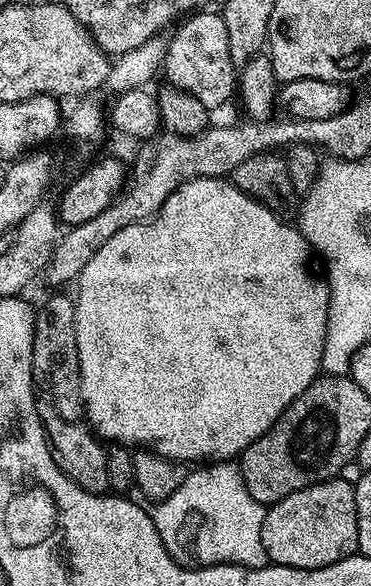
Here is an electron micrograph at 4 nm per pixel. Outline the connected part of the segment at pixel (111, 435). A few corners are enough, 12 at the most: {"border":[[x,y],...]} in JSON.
{"border":[[187,182],[75,281],[84,419],[240,457],[322,371],[294,225]]}

